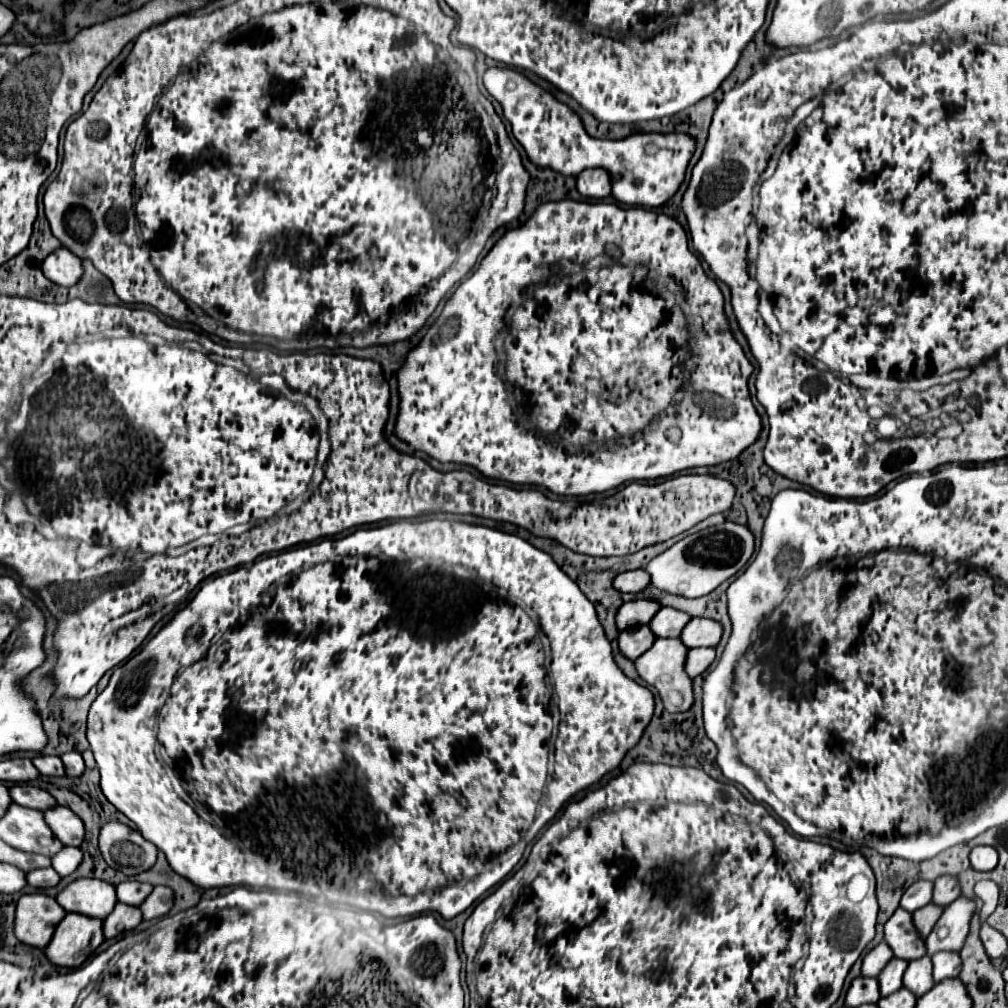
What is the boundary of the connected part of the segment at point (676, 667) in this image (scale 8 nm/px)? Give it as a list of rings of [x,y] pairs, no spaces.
[[[655,639],[653,647],[649,651],[645,651],[645,655],[639,655],[633,661],[637,673],[639,673],[639,677],[643,681],[647,681],[649,685],[653,685],[657,689],[657,693],[671,695],[671,699],[665,697],[663,711],[667,711],[667,713],[681,713],[681,711],[687,711],[693,705],[691,679],[683,671],[685,653],[687,653],[687,647],[679,639]]]

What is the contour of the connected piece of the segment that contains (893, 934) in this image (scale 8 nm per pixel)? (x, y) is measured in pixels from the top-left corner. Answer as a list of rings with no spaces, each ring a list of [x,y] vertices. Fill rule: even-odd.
[[[901,907],[885,923],[885,943],[893,949],[897,959],[913,961],[925,955],[925,943],[911,921],[911,913]]]

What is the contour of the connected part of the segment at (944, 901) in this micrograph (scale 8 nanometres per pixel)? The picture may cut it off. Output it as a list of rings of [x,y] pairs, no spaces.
[[[943,875],[935,881],[935,889],[933,889],[933,903],[935,905],[941,905],[941,907],[947,907],[951,905],[957,897],[961,895],[961,889],[959,889],[959,883],[955,877],[949,877],[949,875]]]

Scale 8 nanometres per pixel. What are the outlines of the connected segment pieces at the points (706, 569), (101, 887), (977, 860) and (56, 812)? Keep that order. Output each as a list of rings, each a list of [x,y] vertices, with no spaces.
[[[725,521],[705,531],[693,533],[677,541],[673,547],[653,557],[643,571],[649,573],[653,587],[681,597],[703,597],[733,577],[753,555],[753,535],[745,525]]]
[[[75,879],[57,895],[57,903],[71,913],[105,919],[115,903],[115,887],[101,879]]]
[[[981,845],[981,847],[975,847],[969,855],[971,859],[971,867],[977,869],[977,871],[993,871],[997,867],[997,859],[999,859],[999,853],[995,847],[989,847],[989,845]]]
[[[51,807],[49,811],[43,811],[45,823],[49,825],[49,829],[53,831],[53,835],[63,843],[63,845],[73,845],[79,847],[83,841],[83,823],[81,819],[69,811],[67,807]]]

